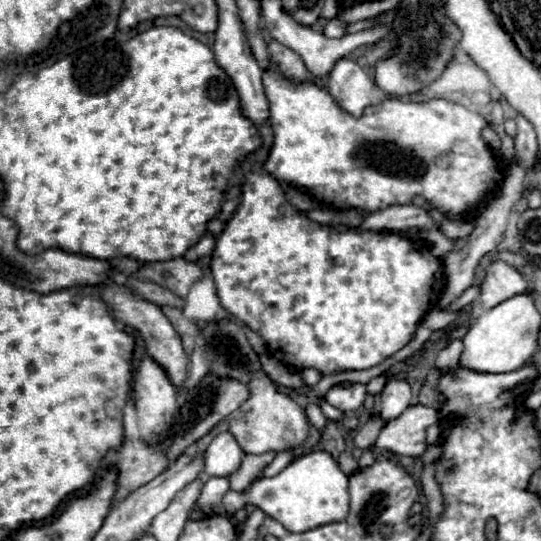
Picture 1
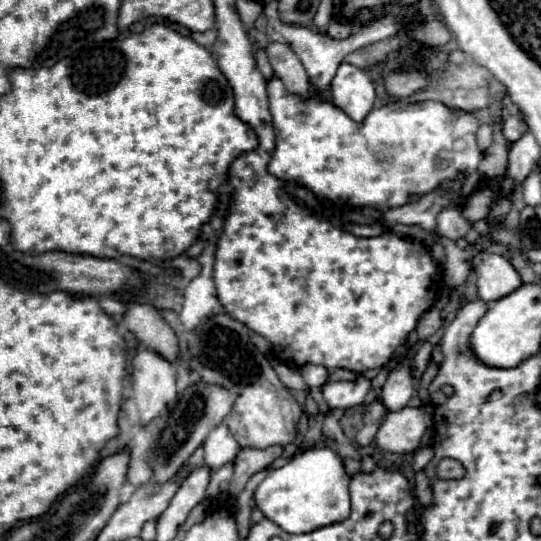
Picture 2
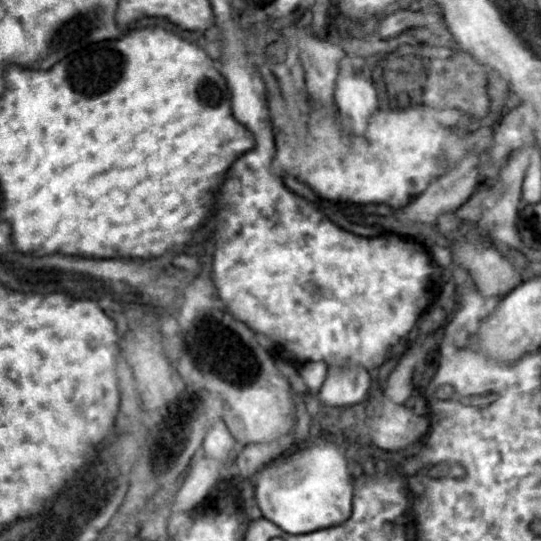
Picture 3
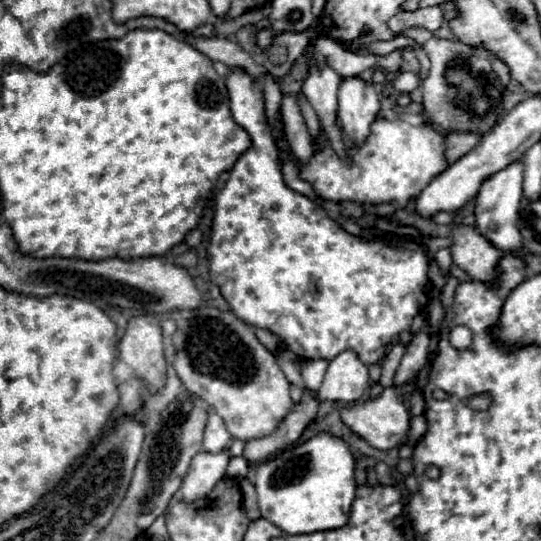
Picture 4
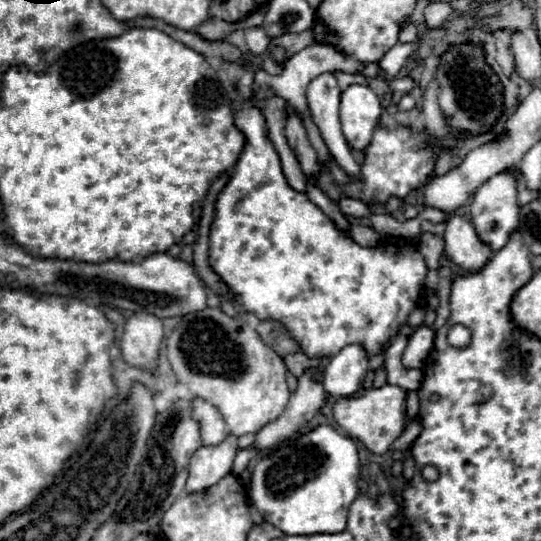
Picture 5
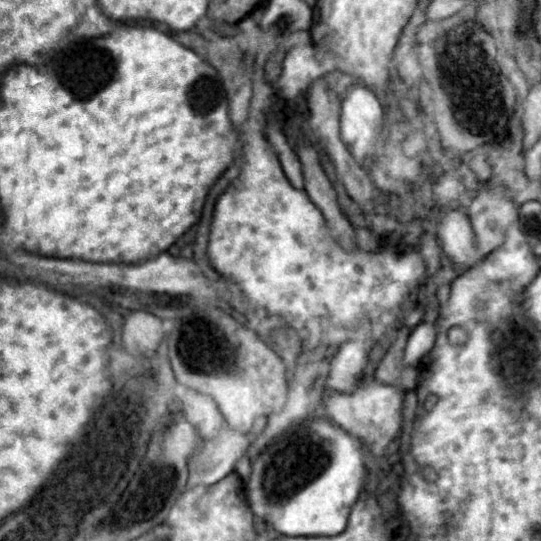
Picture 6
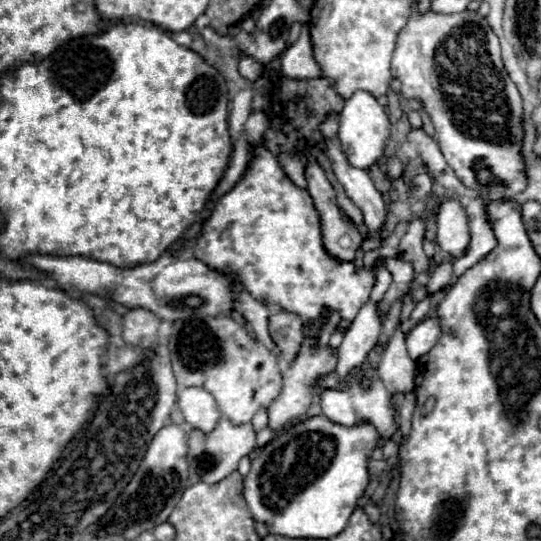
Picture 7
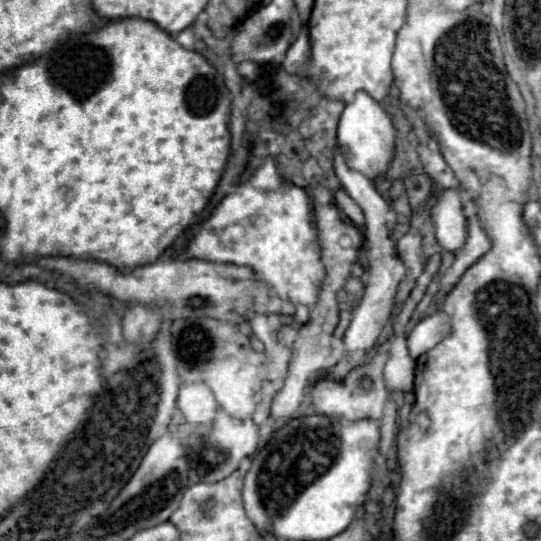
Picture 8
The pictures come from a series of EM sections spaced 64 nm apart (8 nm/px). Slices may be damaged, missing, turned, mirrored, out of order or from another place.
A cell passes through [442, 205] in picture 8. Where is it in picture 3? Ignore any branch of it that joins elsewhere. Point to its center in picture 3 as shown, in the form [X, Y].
[492, 274]

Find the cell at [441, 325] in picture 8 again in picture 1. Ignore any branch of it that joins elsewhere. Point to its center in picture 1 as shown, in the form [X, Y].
[396, 397]

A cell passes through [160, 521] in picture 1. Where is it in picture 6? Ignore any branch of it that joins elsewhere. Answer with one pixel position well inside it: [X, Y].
[212, 461]

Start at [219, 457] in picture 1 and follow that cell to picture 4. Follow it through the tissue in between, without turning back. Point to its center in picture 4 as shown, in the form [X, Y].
[216, 438]

